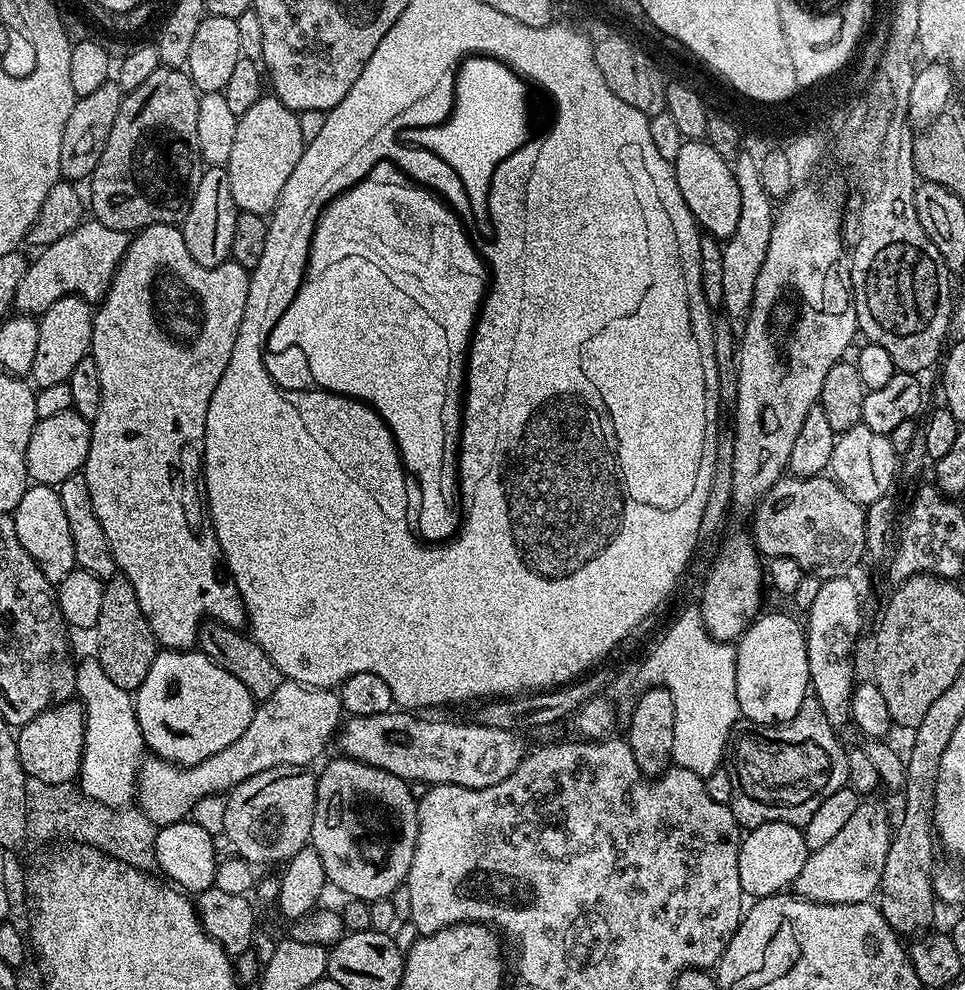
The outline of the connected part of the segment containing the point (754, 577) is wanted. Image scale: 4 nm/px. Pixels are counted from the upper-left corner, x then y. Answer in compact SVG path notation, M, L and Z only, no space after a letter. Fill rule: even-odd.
M744 531L726 537L704 580L698 601L700 617L709 634L716 640L729 642L745 635L750 621L761 611L760 591L763 588L766 588L766 568L751 535Z

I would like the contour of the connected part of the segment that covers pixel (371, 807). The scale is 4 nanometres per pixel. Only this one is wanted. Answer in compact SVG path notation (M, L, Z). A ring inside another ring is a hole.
M339 758L332 760L324 769L319 769L318 779L316 781L316 809L314 810L314 822L312 823L311 847L318 850L318 858L322 858L324 875L326 880L335 886L340 886L346 890L347 894L354 900L387 900L391 897L394 890L398 890L408 879L410 862L414 858L414 846L416 845L416 835L418 834L418 814L416 813L417 797L412 797L409 781L398 778L381 768L375 768L369 764L364 764L361 760L349 760Z

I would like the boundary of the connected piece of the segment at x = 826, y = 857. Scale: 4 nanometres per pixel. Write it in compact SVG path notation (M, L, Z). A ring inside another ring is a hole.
M870 799L858 805L846 826L822 850L809 852L806 866L802 866L802 874L798 874L794 885L800 899L819 904L863 904L877 895L894 828L888 825L887 810Z

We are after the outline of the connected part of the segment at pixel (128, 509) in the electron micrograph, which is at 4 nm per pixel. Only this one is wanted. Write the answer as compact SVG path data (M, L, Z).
M155 224L149 228L141 228L131 237L116 277L112 279L103 300L99 301L92 318L90 354L94 362L98 362L98 378L102 382L102 406L90 421L90 450L86 454L82 471L86 486L90 486L90 502L94 502L94 514L98 514L98 522L102 522L102 531L106 534L106 542L110 542L117 569L127 578L130 586L134 586L134 594L138 594L138 606L142 606L142 614L146 614L146 622L150 622L150 630L156 636L157 645L164 650L191 649L197 643L200 626L205 620L215 620L218 624L237 630L248 624L244 600L228 574L216 532L206 523L206 500L202 495L202 457L206 410L210 410L210 397L214 395L214 386L218 386L218 381L222 379L222 373L230 362L230 354L234 351L234 338L238 338L238 326L242 326L242 310L246 310L249 275L249 269L235 262L220 264L217 268L198 266L198 262L190 258L190 250L186 250L186 238L177 225Z

